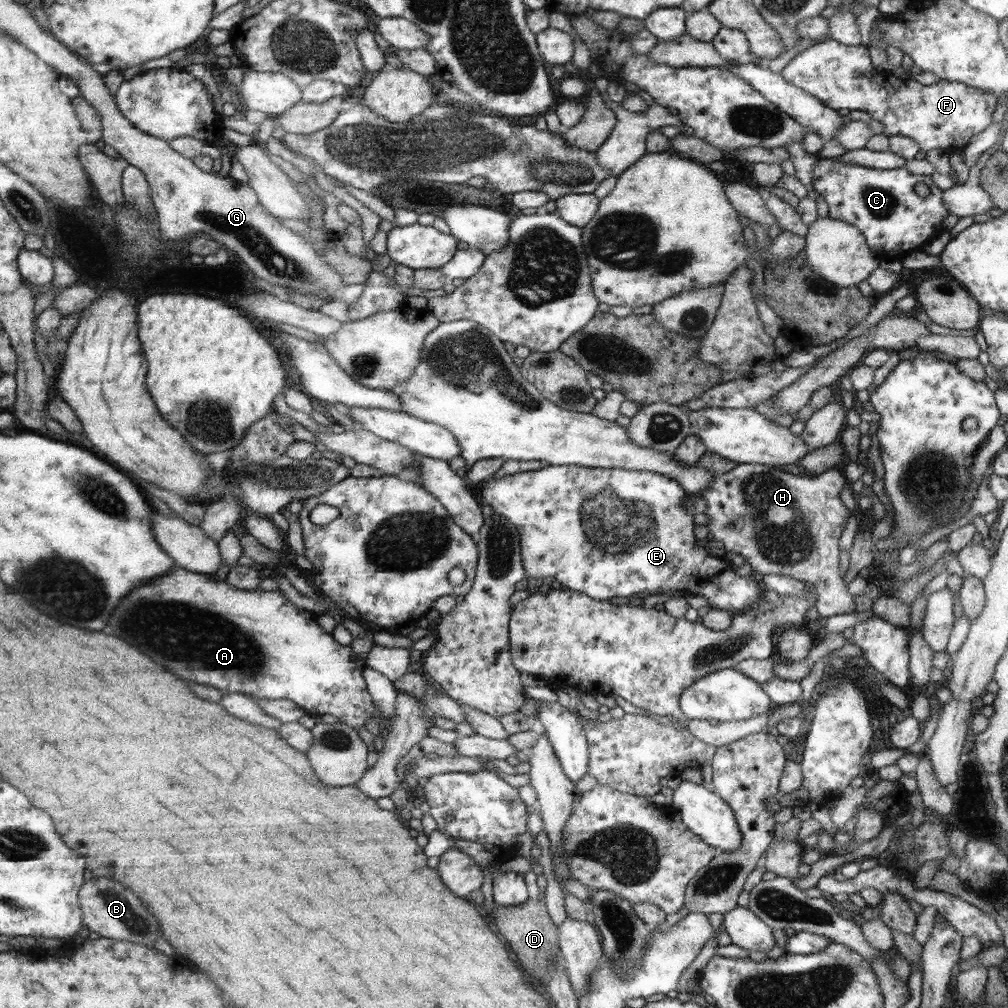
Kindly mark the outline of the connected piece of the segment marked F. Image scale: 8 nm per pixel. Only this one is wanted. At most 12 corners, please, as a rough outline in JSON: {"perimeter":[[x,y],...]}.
{"perimeter":[[832,39],[781,75],[922,152],[961,150],[996,96],[879,71]]}

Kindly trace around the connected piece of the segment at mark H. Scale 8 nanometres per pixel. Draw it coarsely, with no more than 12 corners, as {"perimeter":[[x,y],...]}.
{"perimeter":[[760,464],[699,496],[709,539],[754,573],[817,588],[822,619],[855,612],[838,538],[841,472]]}

